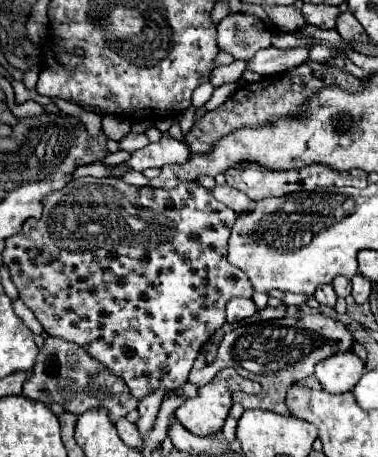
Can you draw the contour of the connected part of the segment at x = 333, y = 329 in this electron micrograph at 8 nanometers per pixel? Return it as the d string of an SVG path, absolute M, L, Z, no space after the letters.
M321 313L319 315L301 315L301 317L283 317L283 319L277 319L277 321L263 321L263 323L253 323L253 325L241 325L241 327L235 327L235 329L225 333L223 341L219 343L217 359L211 365L203 367L201 371L193 369L189 373L189 383L195 383L195 385L203 387L205 383L209 383L213 379L213 375L217 371L221 371L225 367L233 367L233 369L237 369L237 373L241 377L257 381L263 387L263 391L259 395L237 393L237 403L241 403L245 409L263 409L263 411L273 411L273 413L289 415L287 405L285 405L285 391L287 391L287 387L291 387L293 383L313 375L315 365L321 359L327 359L329 355L335 355L335 353L351 351L351 345L353 345L351 331L343 323L339 323L339 321L331 319L331 317L325 317Z

